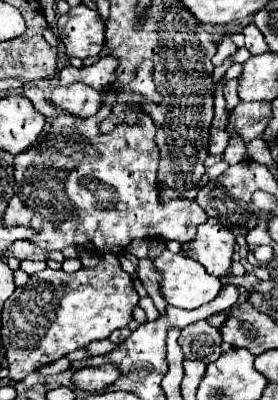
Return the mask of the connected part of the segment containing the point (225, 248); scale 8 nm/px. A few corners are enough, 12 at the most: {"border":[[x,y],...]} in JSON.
{"border":[[210,217],[198,235],[182,245],[208,273],[230,271],[236,235]]}

